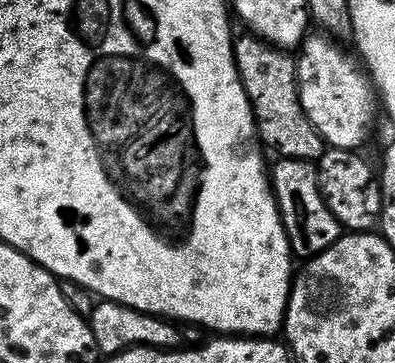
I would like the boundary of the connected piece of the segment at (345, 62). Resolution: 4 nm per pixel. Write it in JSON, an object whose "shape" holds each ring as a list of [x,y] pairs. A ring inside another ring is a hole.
{"shape":[[[307,34],[300,47],[303,55],[296,59],[302,112],[330,147],[361,148],[374,123],[375,88],[353,54],[341,51],[333,38],[317,34]]]}

